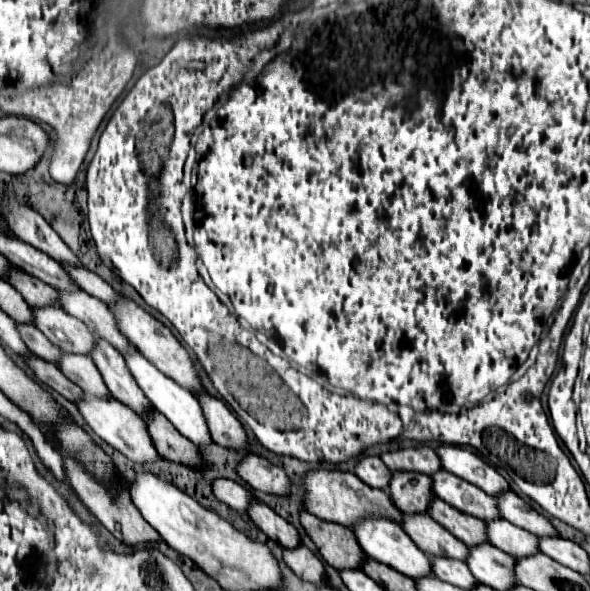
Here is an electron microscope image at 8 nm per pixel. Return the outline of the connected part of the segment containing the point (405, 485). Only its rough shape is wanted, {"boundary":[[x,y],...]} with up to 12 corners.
{"boundary":[[393,470],[389,498],[403,514],[425,512],[429,476]]}

